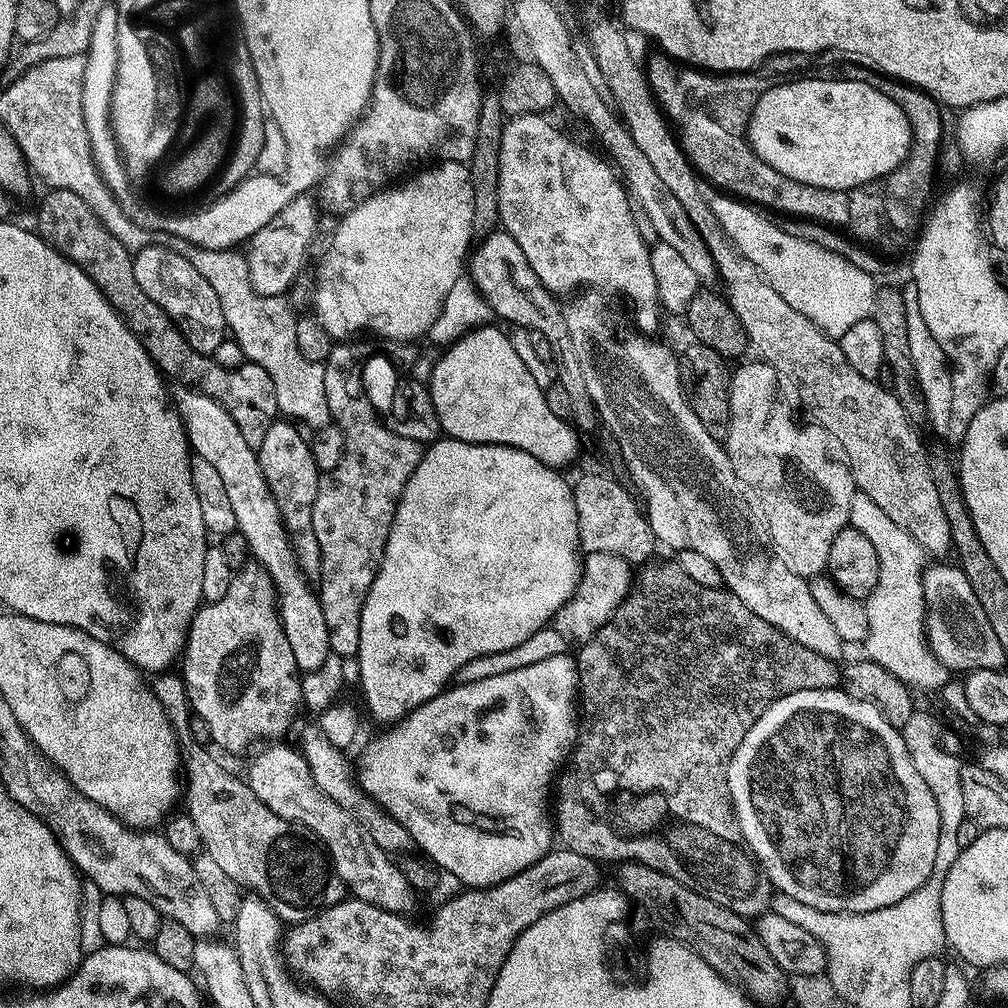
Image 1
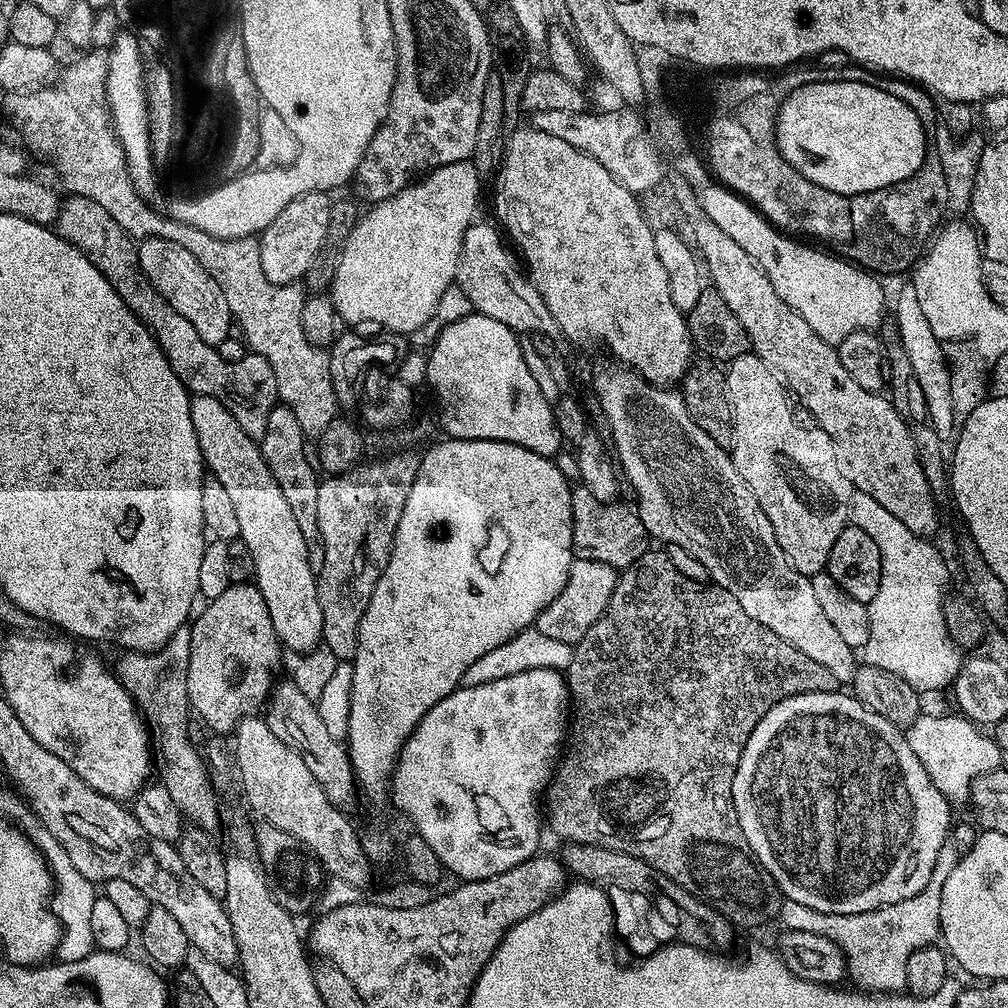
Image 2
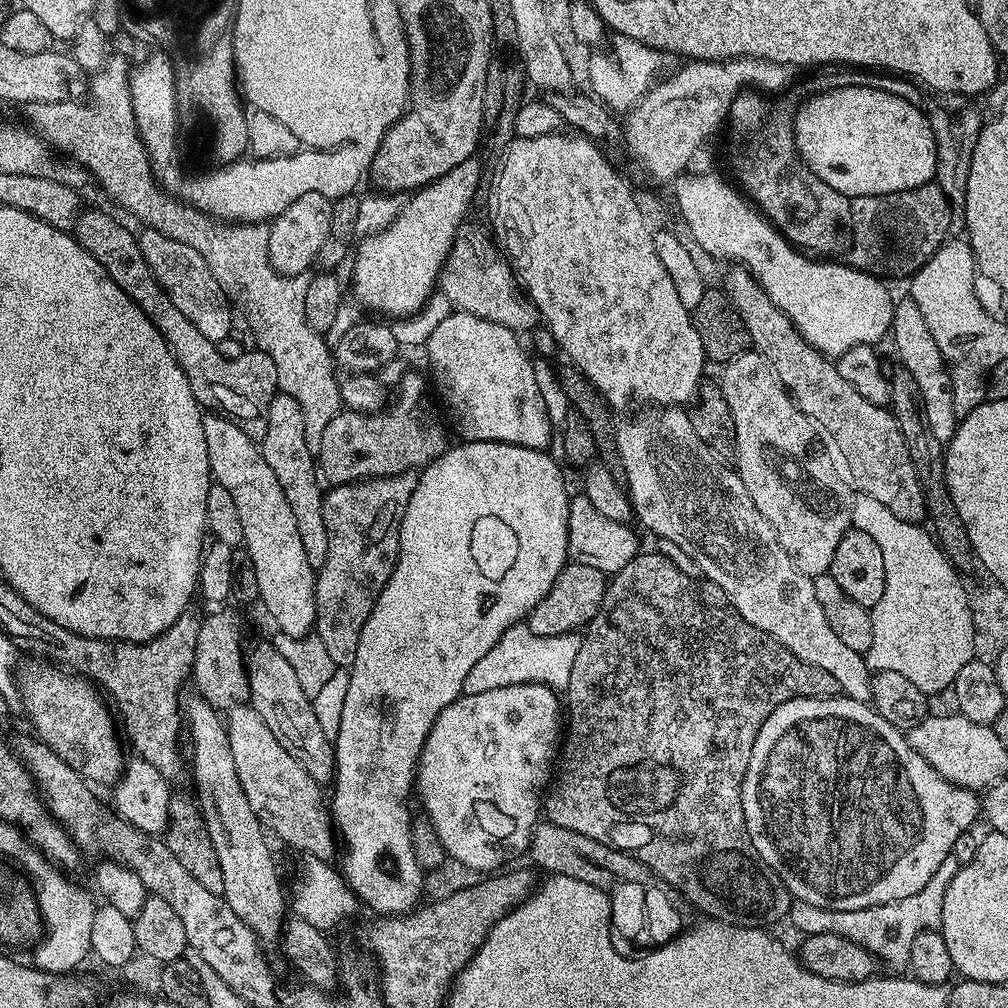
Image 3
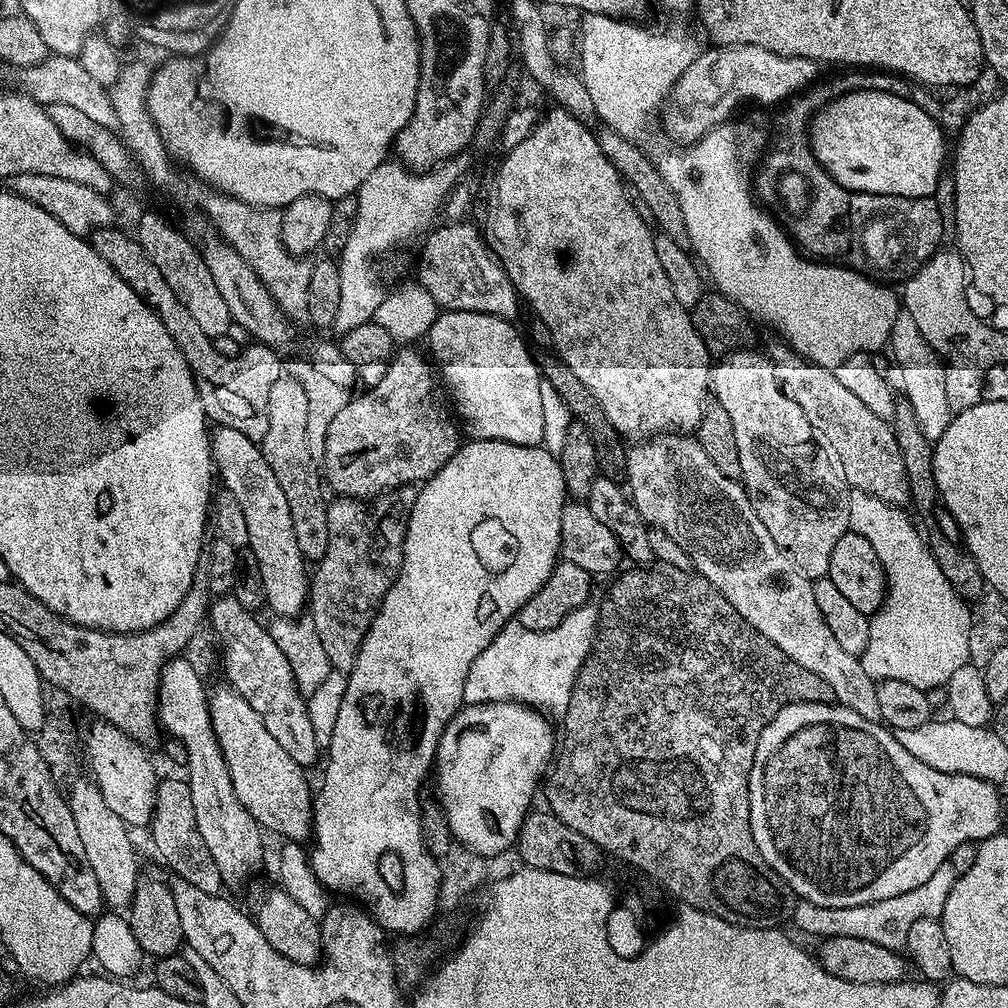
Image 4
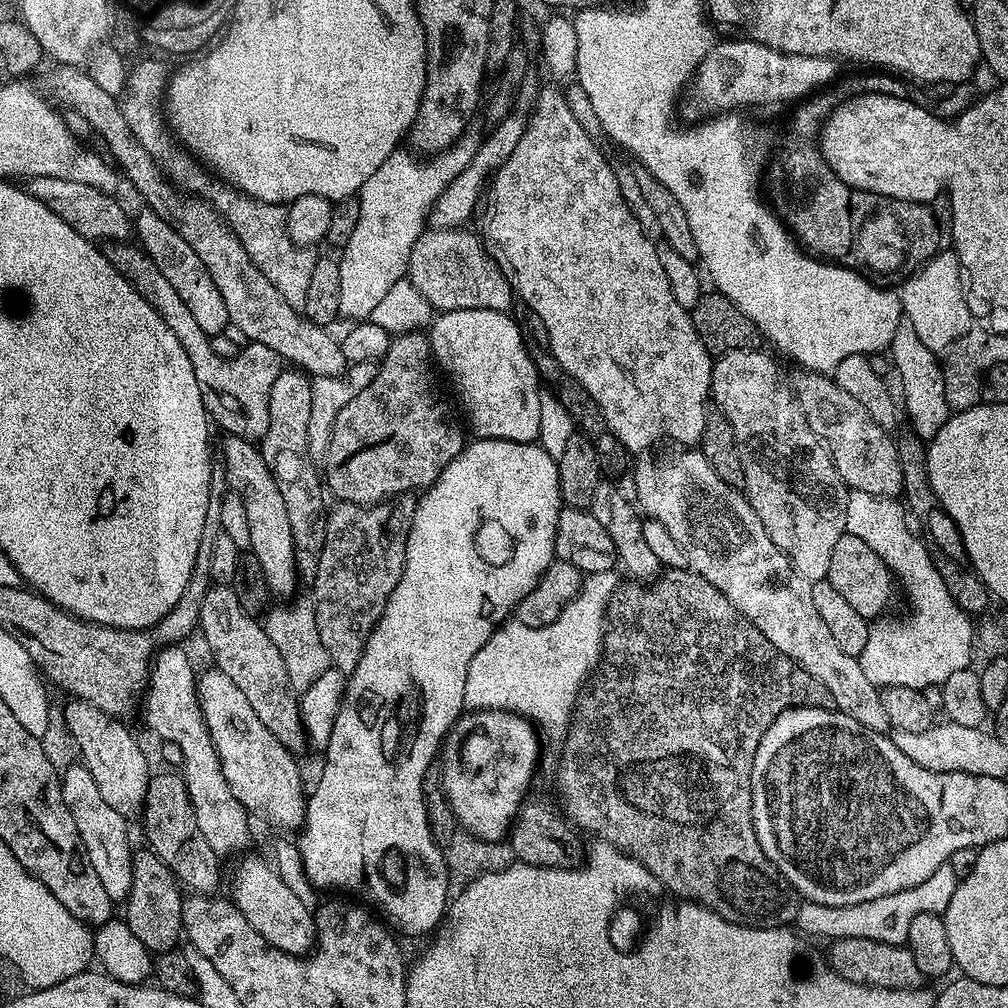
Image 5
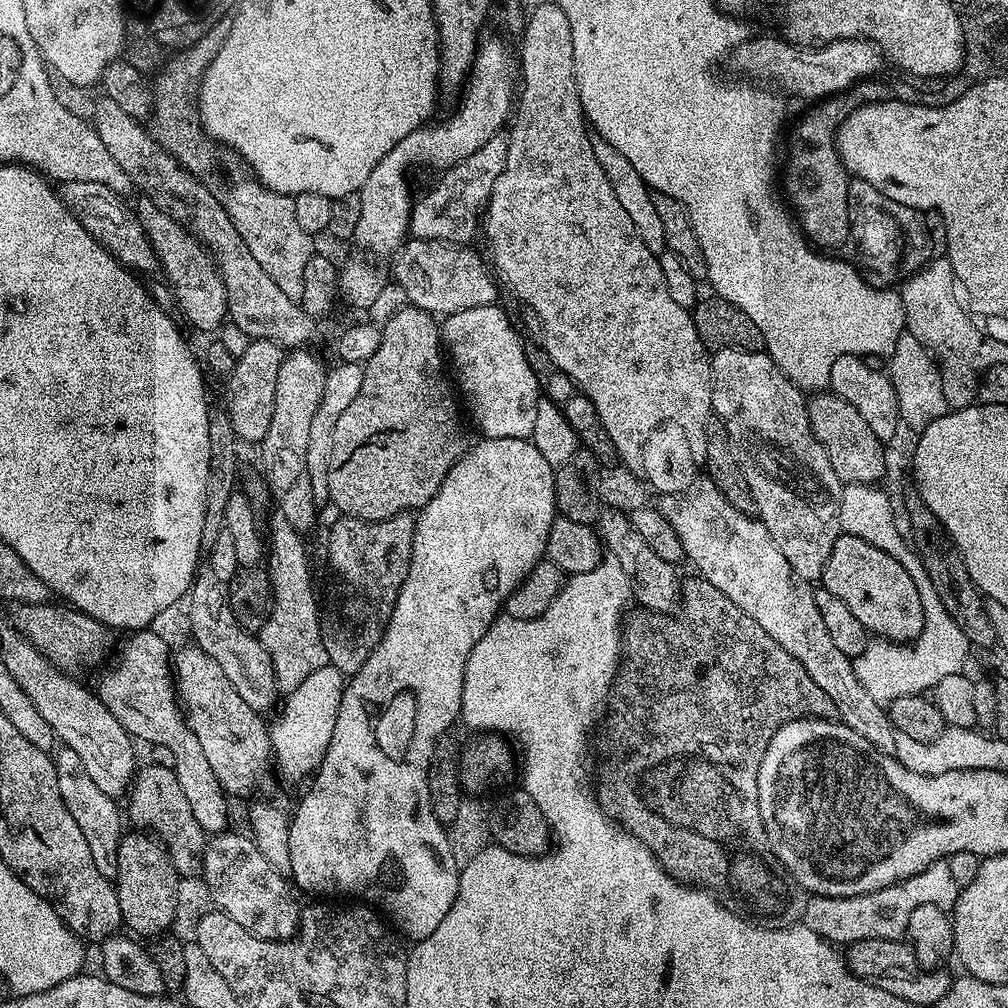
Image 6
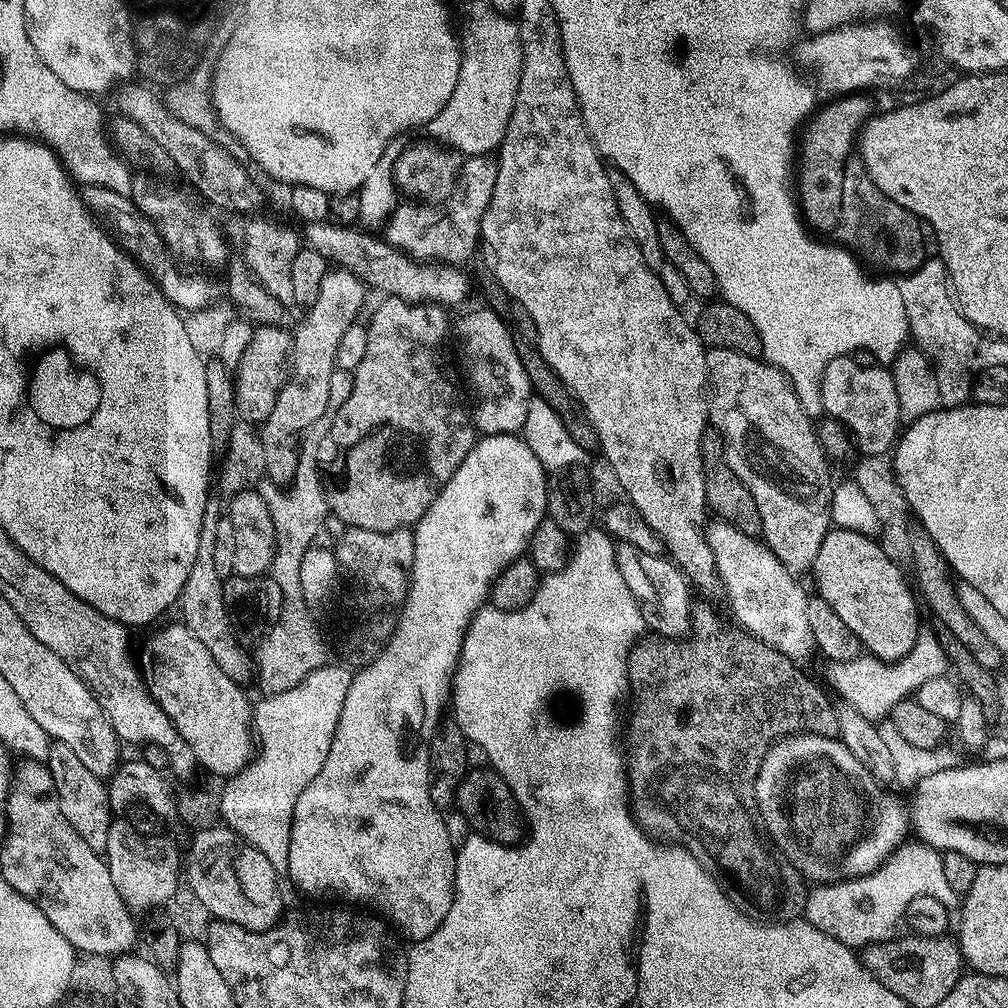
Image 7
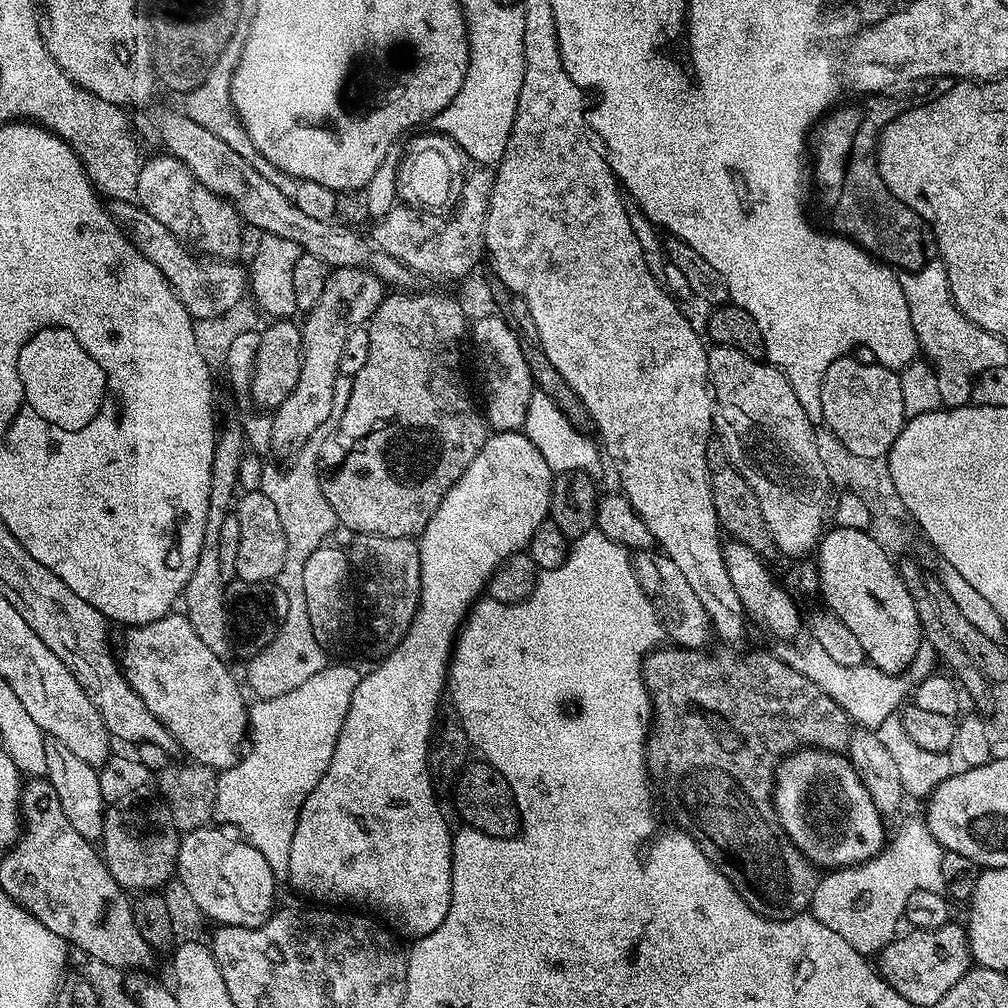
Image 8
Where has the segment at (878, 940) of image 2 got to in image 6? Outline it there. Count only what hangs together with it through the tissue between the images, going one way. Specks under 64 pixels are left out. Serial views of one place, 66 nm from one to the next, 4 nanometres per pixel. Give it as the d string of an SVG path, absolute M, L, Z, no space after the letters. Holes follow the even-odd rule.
M947 859L935 860L933 864L926 866L918 874L914 874L905 880L899 880L897 884L874 890L870 894L858 894L857 896L847 896L846 898L809 895L804 907L802 923L810 930L814 930L814 934L818 934L822 939L829 940L831 944L837 946L847 946L863 940L898 940L907 933L910 914L917 906L933 904L939 908L951 910L959 896L960 889L957 888L954 877L950 875L950 866Z

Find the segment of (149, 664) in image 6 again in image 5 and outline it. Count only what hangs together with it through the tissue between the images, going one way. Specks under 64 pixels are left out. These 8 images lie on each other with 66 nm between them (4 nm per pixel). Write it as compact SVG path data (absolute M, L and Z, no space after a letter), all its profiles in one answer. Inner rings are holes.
M164 646L155 653L142 696L144 720L157 738L174 742L182 750L184 785L194 806L194 818L198 818L198 830L202 830L206 842L210 842L218 854L234 852L248 840L250 816L238 798L230 794L230 786L226 786L222 766L202 718L200 699L196 696L198 672L192 669L192 660L182 649L180 646Z

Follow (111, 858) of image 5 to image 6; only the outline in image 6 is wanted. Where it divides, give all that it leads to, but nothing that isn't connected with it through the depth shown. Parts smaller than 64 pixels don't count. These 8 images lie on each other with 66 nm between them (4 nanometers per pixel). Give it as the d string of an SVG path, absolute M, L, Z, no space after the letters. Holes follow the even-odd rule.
M61 747L60 753L55 753L54 759L56 769L58 770L58 794L62 794L62 802L66 802L66 810L70 810L70 814L74 817L74 822L78 822L78 827L82 830L83 836L86 838L86 846L90 846L90 854L94 854L94 866L98 866L98 870L106 877L112 878L116 874L116 851L120 845L122 835L122 827L120 828L120 816L122 820L122 812L116 809L117 801L113 797L107 796L101 791L100 787L94 783L89 777L86 767L73 749Z

